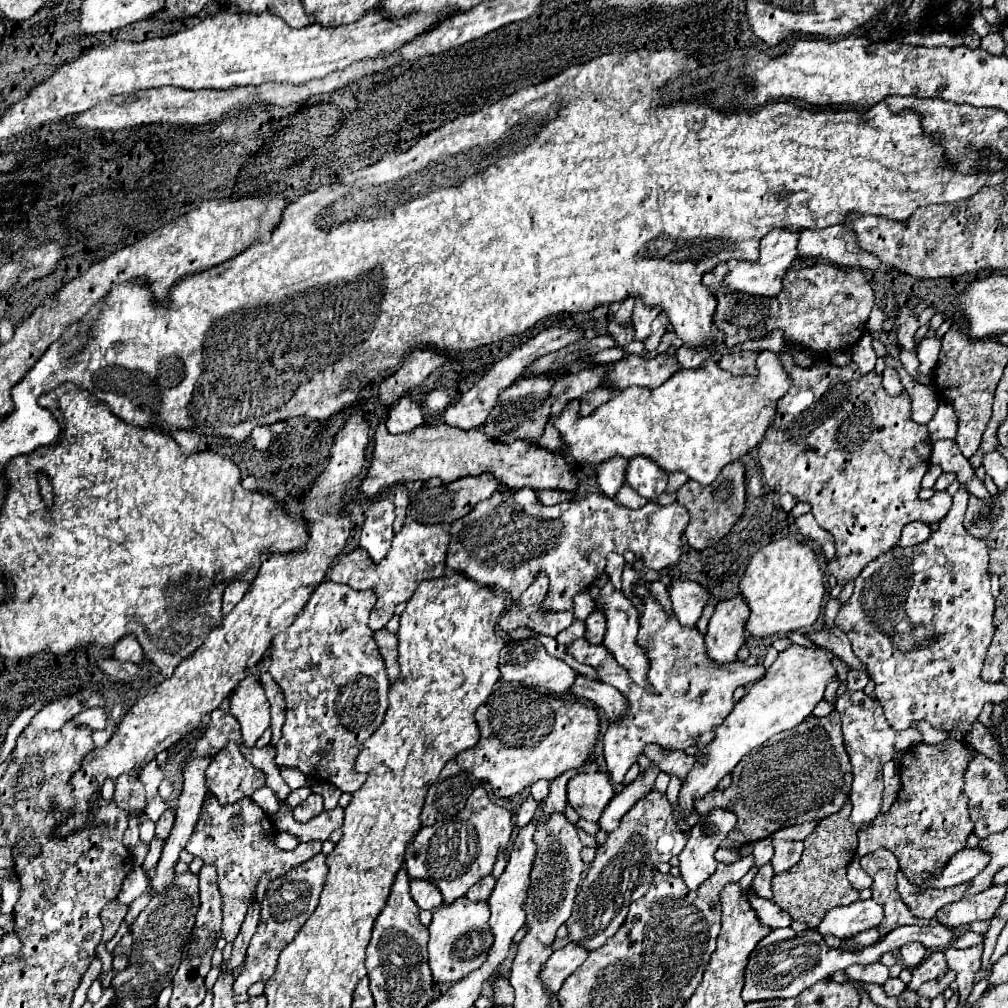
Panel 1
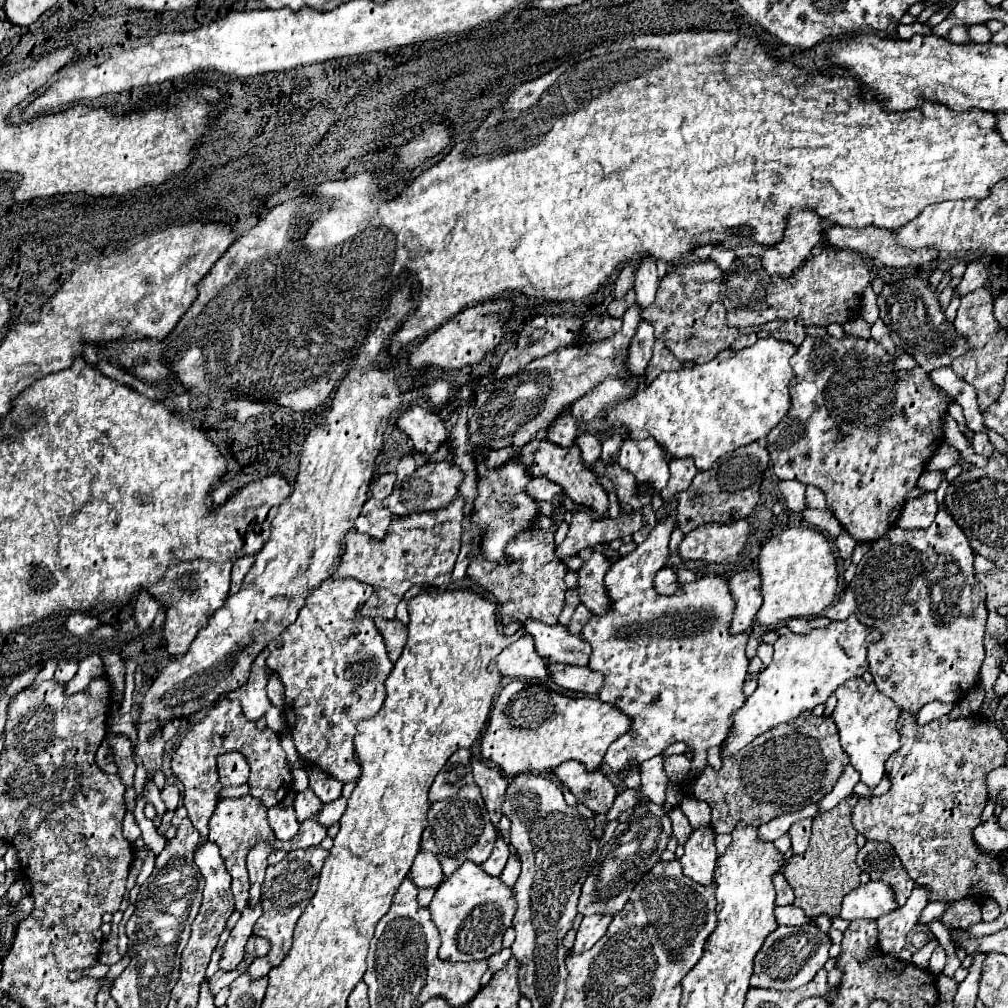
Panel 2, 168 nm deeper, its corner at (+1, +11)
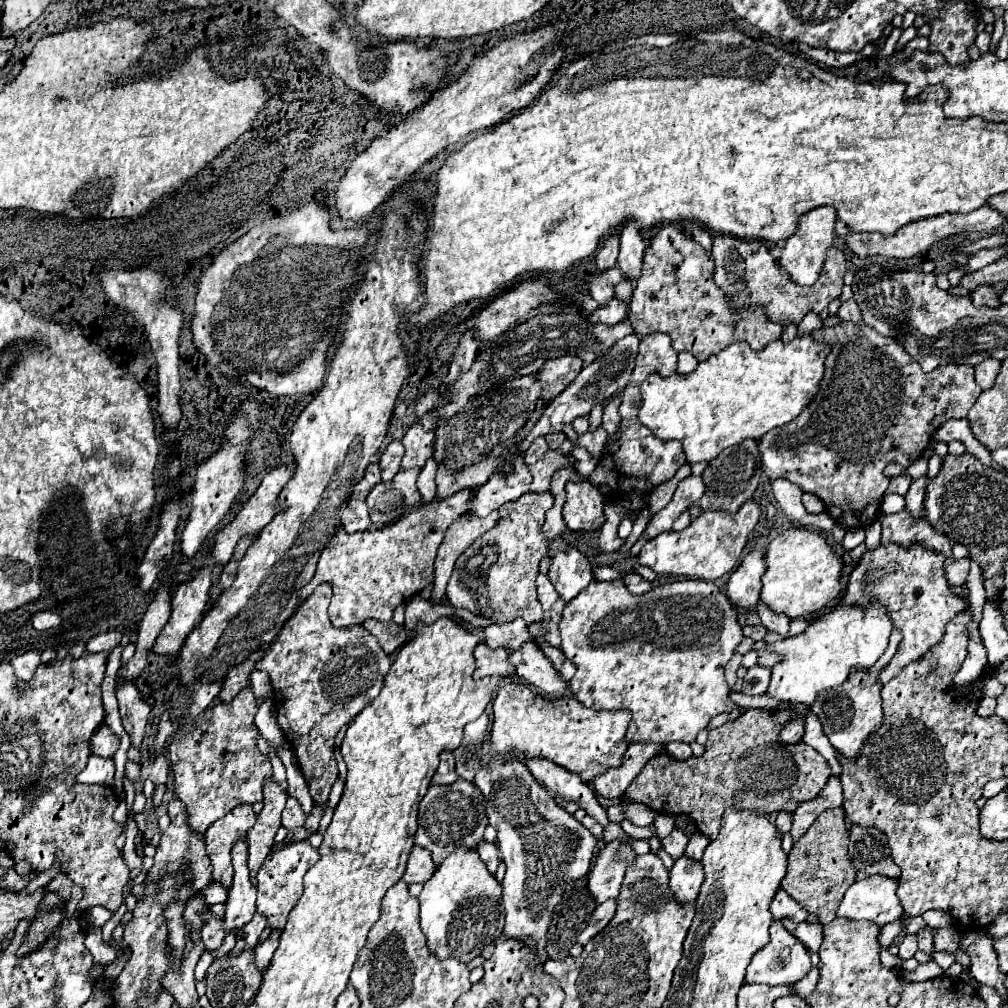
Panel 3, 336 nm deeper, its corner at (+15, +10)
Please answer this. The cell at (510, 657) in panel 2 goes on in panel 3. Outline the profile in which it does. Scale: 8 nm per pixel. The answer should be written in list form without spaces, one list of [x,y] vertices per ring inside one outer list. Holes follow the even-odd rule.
[[[480,642],[474,650],[476,658],[476,672],[474,678],[484,678],[484,676],[510,676],[514,674],[512,664],[508,662],[510,652],[504,648],[488,648],[484,642]]]

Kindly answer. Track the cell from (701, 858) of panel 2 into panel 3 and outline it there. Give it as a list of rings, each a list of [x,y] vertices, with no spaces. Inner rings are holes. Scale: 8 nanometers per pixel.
[[[682,856],[676,860],[674,868],[670,870],[670,890],[678,904],[688,904],[698,898],[700,886],[704,882],[704,872],[700,862]]]

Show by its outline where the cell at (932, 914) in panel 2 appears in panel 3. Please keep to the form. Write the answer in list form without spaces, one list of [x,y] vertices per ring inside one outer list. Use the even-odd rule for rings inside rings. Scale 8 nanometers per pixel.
[[[896,920],[896,922],[892,922],[892,924],[886,924],[886,926],[880,930],[880,936],[878,936],[880,948],[888,948],[902,930],[904,930],[904,922],[902,922],[902,920]]]

